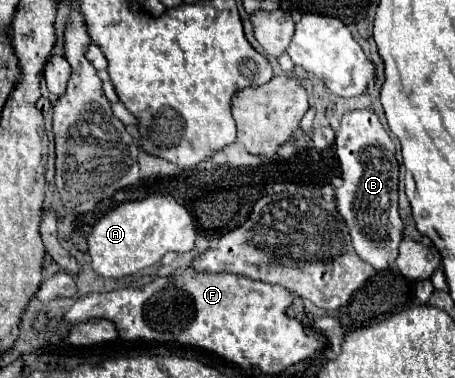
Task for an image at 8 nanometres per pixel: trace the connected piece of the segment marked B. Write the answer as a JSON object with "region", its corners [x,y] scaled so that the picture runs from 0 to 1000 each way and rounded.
{"region":[[[778,291],[752,312],[747,339],[738,344],[738,407],[747,423],[752,492],[738,497],[734,529],[752,582],[765,593],[782,672],[826,714],[848,714],[866,704],[875,651],[884,640],[884,582],[875,571],[875,429],[866,418],[866,402],[870,397],[862,365],[818,291]]]}

